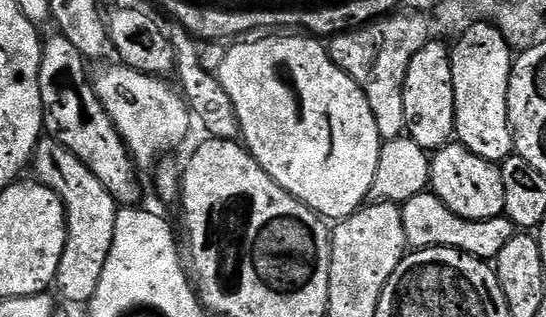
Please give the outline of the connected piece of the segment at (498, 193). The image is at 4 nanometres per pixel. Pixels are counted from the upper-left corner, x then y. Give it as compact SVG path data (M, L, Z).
M450 143L438 149L431 157L431 191L455 215L468 221L482 221L502 216L505 211L503 199L503 175L498 162L479 159L460 143Z

